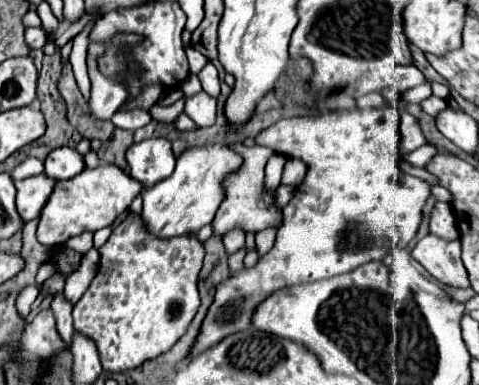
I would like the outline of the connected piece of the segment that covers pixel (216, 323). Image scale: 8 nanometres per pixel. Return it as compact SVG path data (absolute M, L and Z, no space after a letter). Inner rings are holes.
M380 66L377 68L369 67L369 72L363 72L359 77L357 82L348 85L347 87L341 89L340 91L345 91L349 96L354 98L356 101L357 107L358 103L361 105L361 100L369 104L371 103L371 107L362 107L365 110L337 110L337 112L323 112L323 114L319 114L319 116L311 116L311 118L285 118L285 120L279 120L277 124L273 124L271 128L267 128L265 132L261 132L257 138L255 138L255 142L257 144L261 144L261 146L269 146L269 148L273 148L275 152L281 152L283 156L287 156L287 158L299 158L299 160L303 160L305 164L307 164L307 176L305 176L305 180L299 184L299 188L297 188L297 192L295 192L295 196L293 196L293 200L285 206L285 210L283 210L283 224L281 224L281 228L279 228L279 232L277 232L277 240L275 240L275 246L265 254L265 256L261 256L259 258L259 262L255 264L255 266L251 266L251 268L243 268L243 270L239 270L237 274L231 274L227 280L223 280L219 286L217 286L217 290L215 290L215 298L213 298L213 304L209 306L209 310L207 310L207 316L205 316L205 320L203 320L203 324L201 324L201 330L199 330L199 336L197 336L197 340L195 340L195 344L193 344L193 348L191 348L191 352L187 354L187 358L185 358L185 362L189 362L191 358L195 358L197 354L201 354L201 352L205 352L205 350L209 350L211 346L215 346L215 344L219 344L223 338L227 338L227 336L231 336L231 334L235 334L235 332L243 332L243 330L249 330L251 328L251 322L253 322L253 310L269 296L269 294L273 294L273 292L277 292L277 290L283 290L283 288L289 288L289 286L297 286L297 284L307 284L307 282L317 282L317 280L325 280L325 278L331 278L331 276L337 276L337 274L343 274L343 272L349 272L349 270L353 270L353 268L357 268L357 266L361 266L361 264L365 264L365 262L371 262L371 260L383 260L385 256L387 256L387 252L393 248L393 246L407 246L407 242L415 236L415 232L417 232L417 228L419 228L419 222L421 222L421 208L423 208L423 204L425 204L425 200L427 200L427 196L429 196L429 184L427 182L423 182L423 180L419 180L419 178L413 178L413 176L403 176L401 172L399 172L399 168L397 168L397 160L399 160L399 154L397 154L397 142L399 142L399 112L397 112L397 108L393 108L393 106L383 106L384 98L383 96L368 96L373 93L380 93L380 91L386 87L391 86L383 86L383 88L379 88L379 90L373 90L373 88L377 88L381 82L383 82L383 78L389 74L389 70L393 70L395 66L388 67Z

